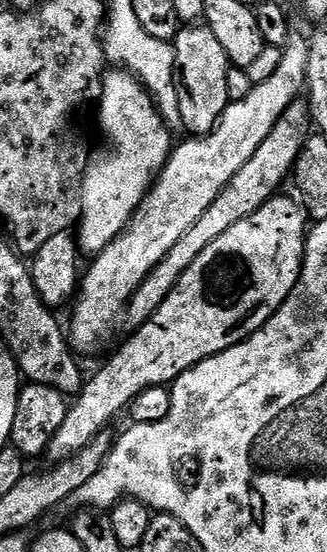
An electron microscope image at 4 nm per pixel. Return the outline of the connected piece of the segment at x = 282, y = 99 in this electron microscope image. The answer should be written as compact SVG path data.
M298 32L291 33L282 51L280 68L276 68L269 80L255 82L245 100L231 102L212 133L187 137L187 142L179 146L177 143L171 149L166 167L159 170L134 219L126 225L126 231L112 240L108 248L93 255L90 271L81 275L78 292L69 311L70 326L68 322L68 341L79 355L94 354L105 348L114 325L125 315L130 297L136 288L140 288L148 272L152 272L152 268L164 260L168 248L174 247L176 240L180 240L180 236L200 220L204 208L209 208L212 200L220 196L220 188L224 188L224 184L244 168L272 128L276 127L280 116L292 103L299 101L306 88L309 51L309 41L301 38Z

